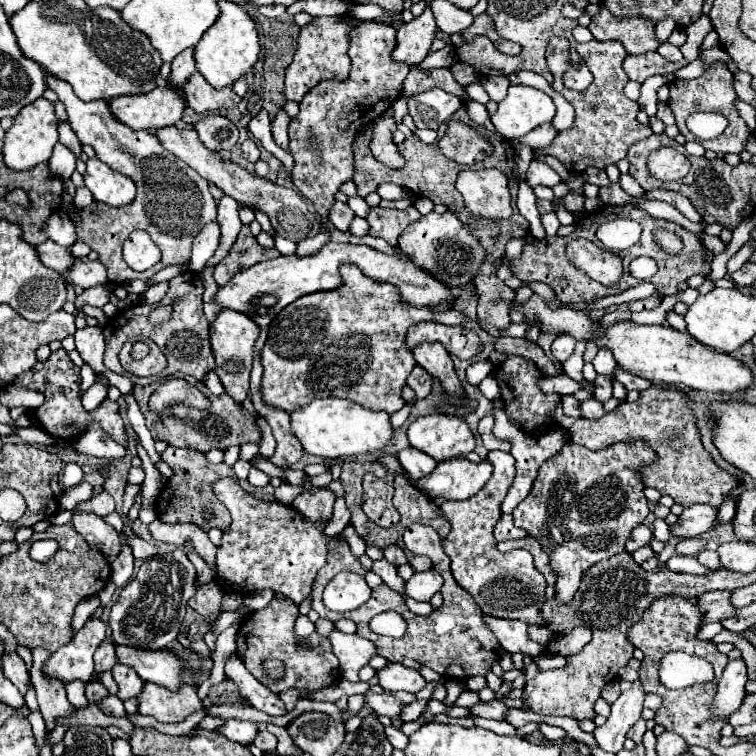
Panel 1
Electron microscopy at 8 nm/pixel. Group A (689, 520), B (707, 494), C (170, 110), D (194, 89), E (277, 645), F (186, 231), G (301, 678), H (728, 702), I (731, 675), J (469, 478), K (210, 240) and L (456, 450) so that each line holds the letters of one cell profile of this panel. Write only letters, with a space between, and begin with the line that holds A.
A
B
C
D
E G
F
H I
J
K
L

